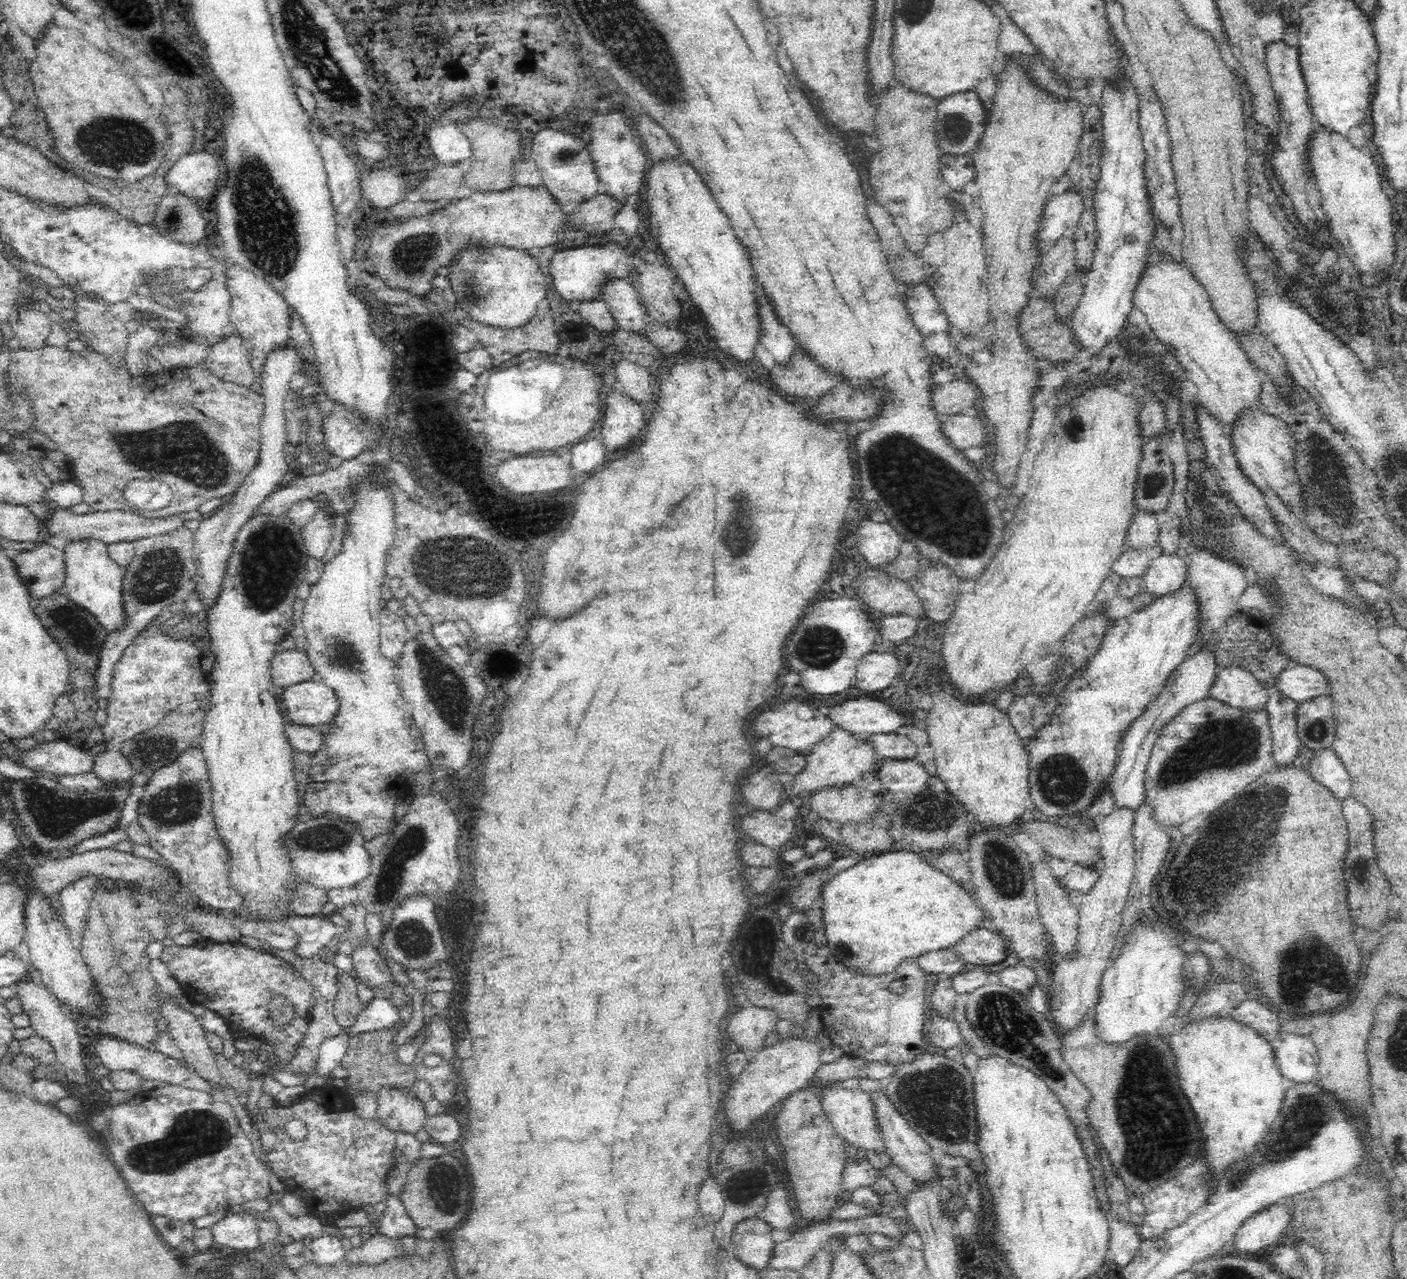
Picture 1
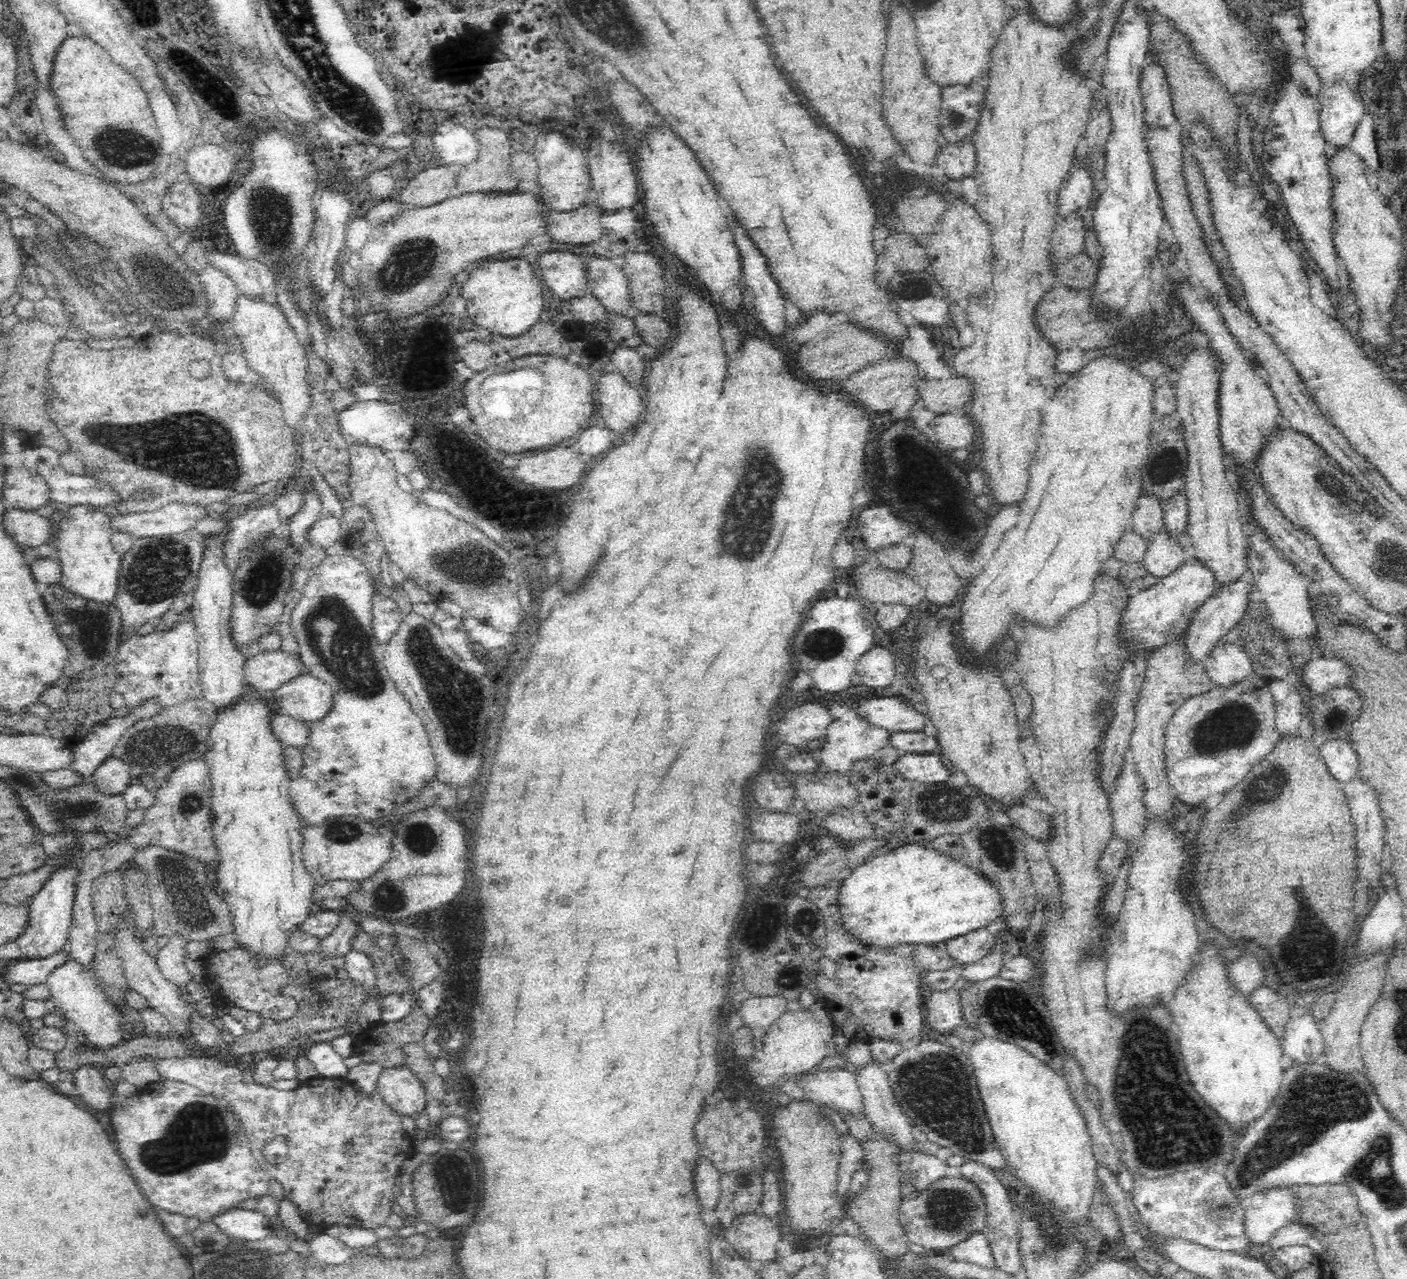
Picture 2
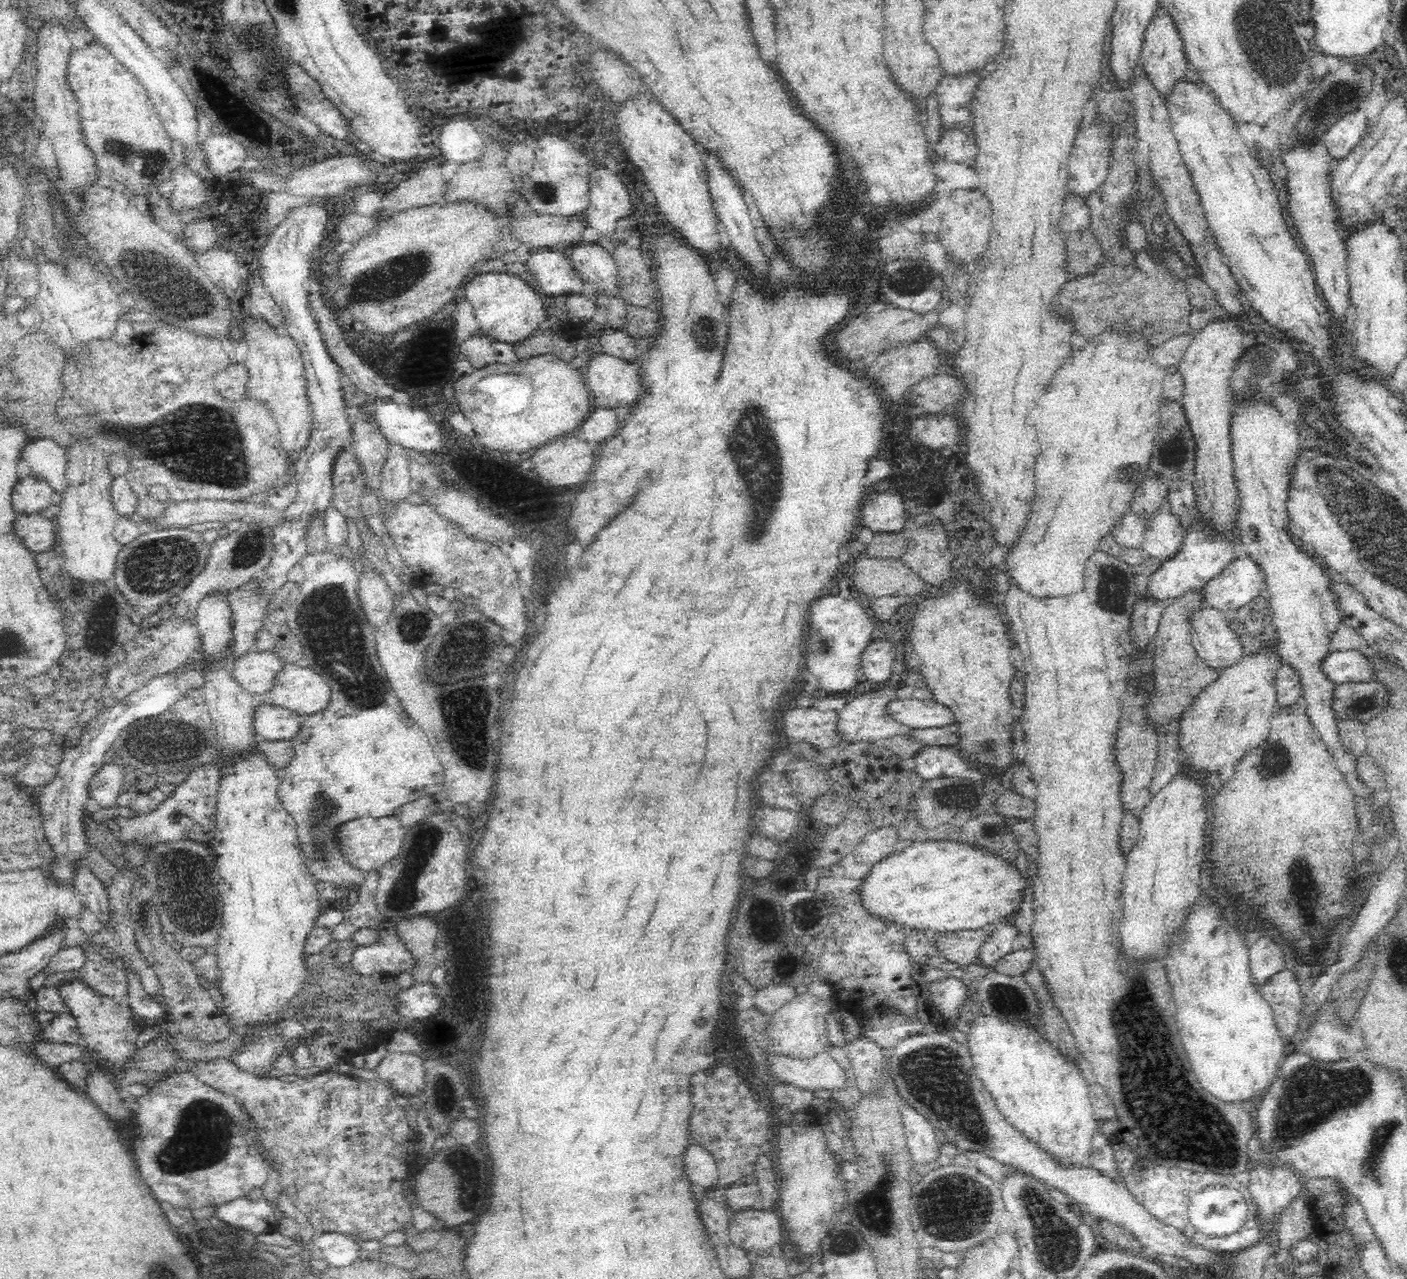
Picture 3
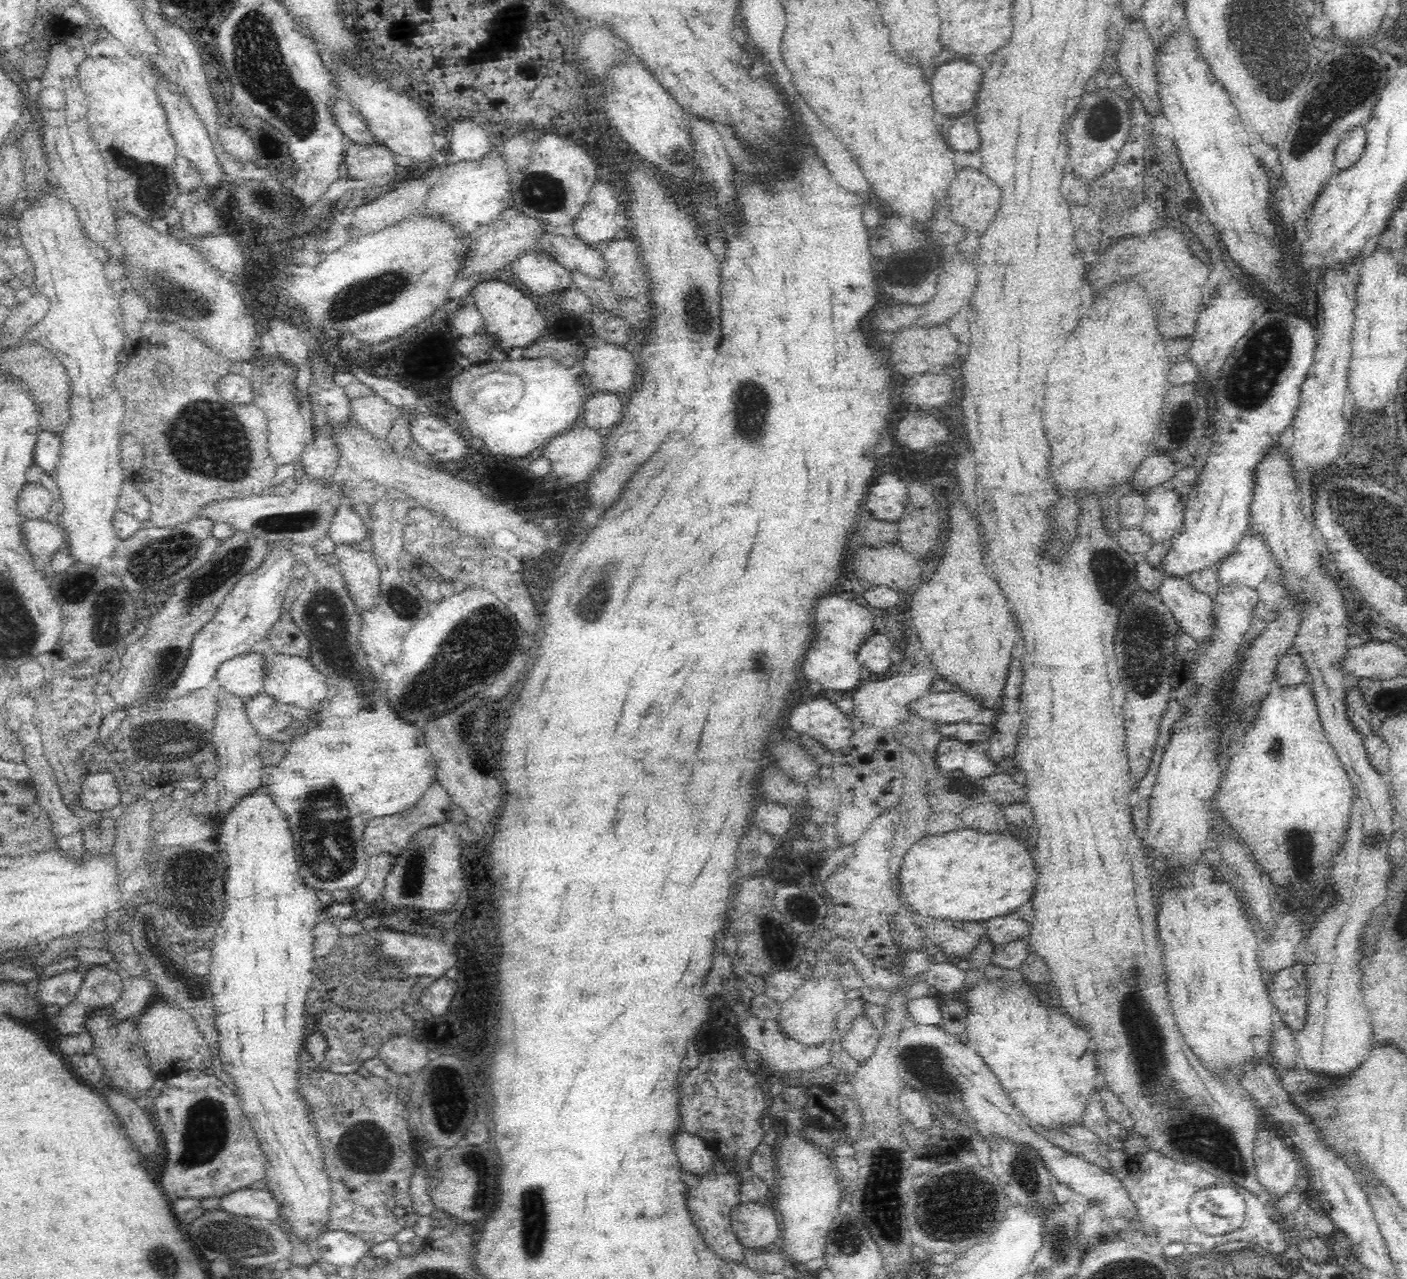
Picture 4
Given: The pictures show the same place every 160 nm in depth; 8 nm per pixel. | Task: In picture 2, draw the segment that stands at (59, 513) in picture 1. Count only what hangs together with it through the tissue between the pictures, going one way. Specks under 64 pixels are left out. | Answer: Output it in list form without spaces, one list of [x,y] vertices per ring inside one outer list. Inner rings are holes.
[[[170,503],[151,513],[112,516],[113,532],[130,532],[135,538],[163,537],[193,529],[202,518],[213,515],[208,505]]]

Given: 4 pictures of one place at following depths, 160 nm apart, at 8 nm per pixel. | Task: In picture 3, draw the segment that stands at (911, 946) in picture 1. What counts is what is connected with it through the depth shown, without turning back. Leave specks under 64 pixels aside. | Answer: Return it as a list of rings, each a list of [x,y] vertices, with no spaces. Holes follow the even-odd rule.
[[[929,839],[912,841],[875,866],[860,893],[872,915],[898,921],[914,933],[932,934],[992,927],[1017,912],[1025,884],[1020,868],[988,848]]]

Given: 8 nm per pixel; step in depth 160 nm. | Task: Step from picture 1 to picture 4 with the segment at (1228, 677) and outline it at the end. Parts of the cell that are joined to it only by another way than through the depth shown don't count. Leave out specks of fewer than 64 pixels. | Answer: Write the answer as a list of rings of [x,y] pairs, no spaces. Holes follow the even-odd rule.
[[[1165,576],[1156,598],[1173,614],[1181,630],[1201,645],[1211,633],[1212,598],[1190,585],[1186,577]]]

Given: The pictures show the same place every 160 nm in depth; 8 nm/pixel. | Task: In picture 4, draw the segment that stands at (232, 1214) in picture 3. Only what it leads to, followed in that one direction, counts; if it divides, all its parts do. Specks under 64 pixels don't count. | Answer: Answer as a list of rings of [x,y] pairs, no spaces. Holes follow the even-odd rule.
[[[251,1187],[222,1195],[218,1206],[220,1209],[238,1216],[266,1219],[272,1225],[276,1225],[279,1215],[278,1207],[271,1192]]]

